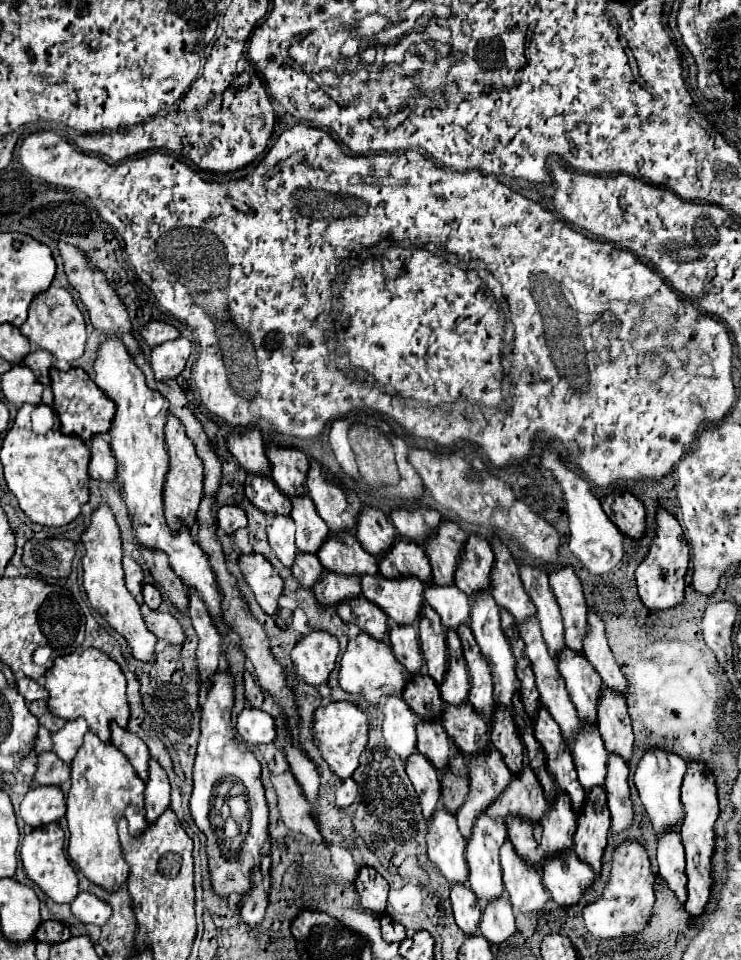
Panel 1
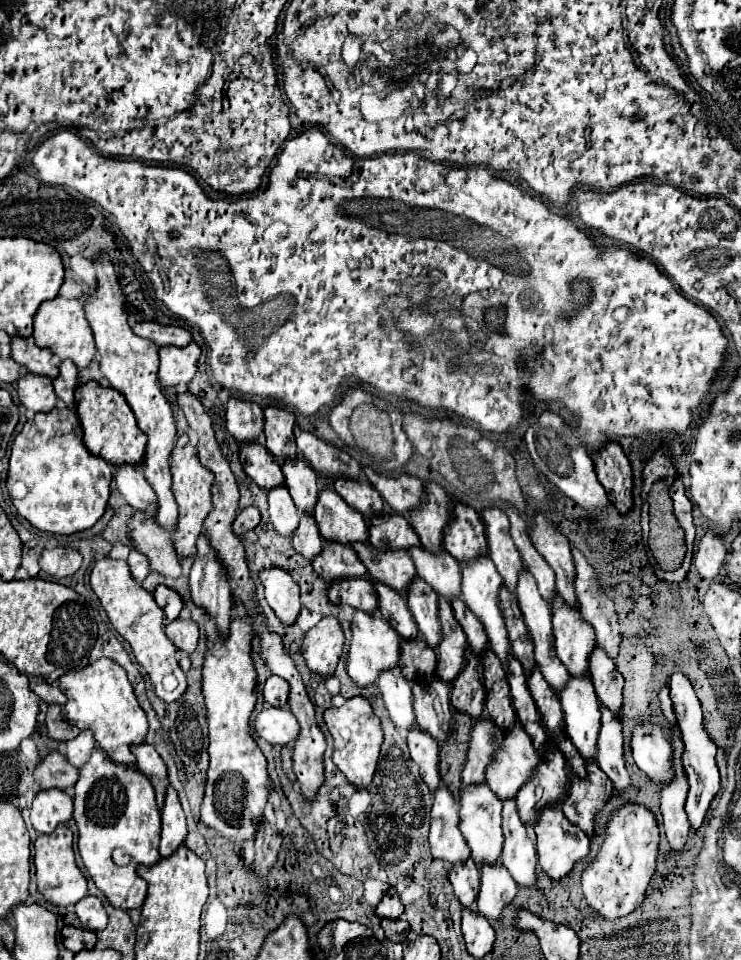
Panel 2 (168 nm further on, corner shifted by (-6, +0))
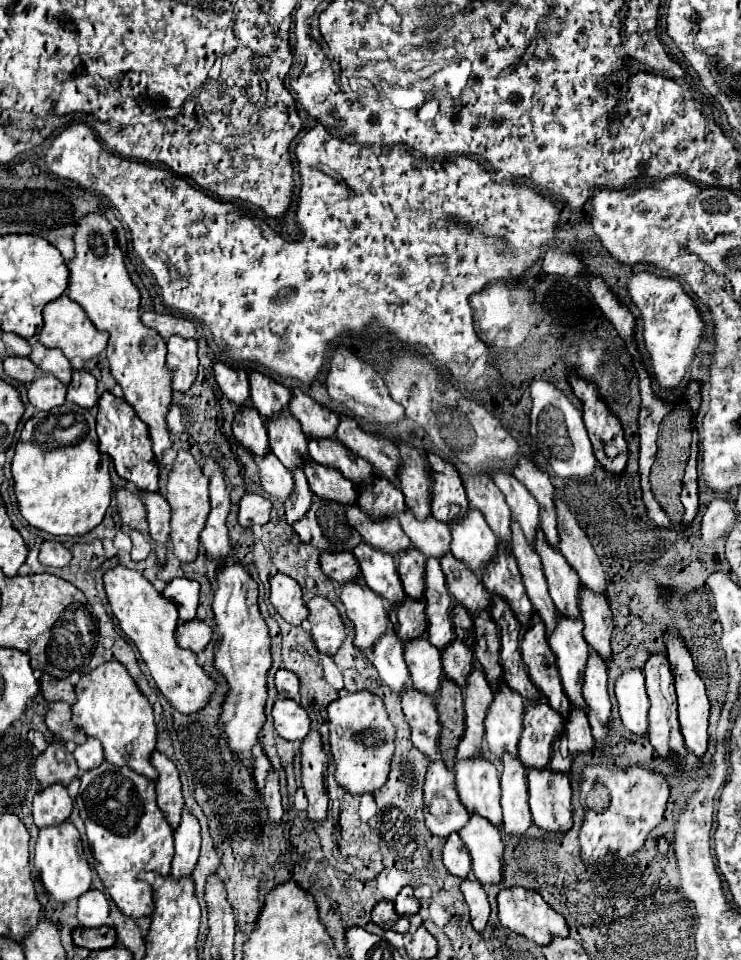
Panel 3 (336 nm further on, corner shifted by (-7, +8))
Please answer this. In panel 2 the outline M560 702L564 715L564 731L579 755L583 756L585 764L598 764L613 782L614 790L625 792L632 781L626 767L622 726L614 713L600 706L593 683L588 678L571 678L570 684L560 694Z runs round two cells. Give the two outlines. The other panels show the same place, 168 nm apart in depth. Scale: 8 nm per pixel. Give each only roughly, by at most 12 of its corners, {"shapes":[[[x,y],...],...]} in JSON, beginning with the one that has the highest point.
{"shapes":[[[588,678],[560,694],[564,731],[596,763],[601,708]],[[603,706],[596,764],[616,792],[632,781],[622,726]]]}

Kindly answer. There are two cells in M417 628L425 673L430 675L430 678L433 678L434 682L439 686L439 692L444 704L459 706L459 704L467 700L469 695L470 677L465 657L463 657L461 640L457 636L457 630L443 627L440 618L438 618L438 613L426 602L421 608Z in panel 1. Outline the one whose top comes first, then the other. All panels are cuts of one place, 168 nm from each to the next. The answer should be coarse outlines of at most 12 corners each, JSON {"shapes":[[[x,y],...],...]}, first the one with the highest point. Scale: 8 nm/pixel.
{"shapes":[[[426,602],[417,628],[424,671],[440,685],[447,629]],[[446,630],[447,670],[439,686],[444,704],[467,700],[469,671],[457,630]]]}

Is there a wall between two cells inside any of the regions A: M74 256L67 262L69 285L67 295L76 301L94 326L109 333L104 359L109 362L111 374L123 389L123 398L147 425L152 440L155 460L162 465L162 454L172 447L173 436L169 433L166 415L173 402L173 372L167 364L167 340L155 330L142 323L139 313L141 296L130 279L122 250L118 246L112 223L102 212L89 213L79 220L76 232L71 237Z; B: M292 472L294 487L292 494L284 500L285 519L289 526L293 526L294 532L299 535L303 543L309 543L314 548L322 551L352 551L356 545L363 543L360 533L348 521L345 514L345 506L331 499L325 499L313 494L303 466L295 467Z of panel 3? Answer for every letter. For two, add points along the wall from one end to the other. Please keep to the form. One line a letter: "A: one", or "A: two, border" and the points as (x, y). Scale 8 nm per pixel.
A: one
B: two, border (313, 494), (307, 510), (293, 525)

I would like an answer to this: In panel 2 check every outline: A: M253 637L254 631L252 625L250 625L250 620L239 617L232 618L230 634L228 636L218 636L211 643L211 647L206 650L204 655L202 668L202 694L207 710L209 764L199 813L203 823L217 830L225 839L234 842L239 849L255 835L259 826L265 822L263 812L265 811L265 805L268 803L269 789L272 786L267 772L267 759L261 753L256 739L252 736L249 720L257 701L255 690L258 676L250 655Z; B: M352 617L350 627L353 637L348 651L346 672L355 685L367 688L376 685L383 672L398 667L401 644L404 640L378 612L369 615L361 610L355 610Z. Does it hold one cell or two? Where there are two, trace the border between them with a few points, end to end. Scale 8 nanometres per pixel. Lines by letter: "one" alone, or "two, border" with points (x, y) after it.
A: one
B: one

